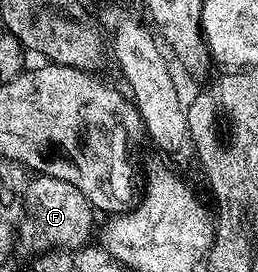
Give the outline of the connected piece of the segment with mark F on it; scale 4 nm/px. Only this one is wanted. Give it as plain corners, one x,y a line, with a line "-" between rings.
36,175
24,192
24,215
17,229
17,242
27,252
42,254
54,248
77,250
84,247
93,228
95,211
81,190
52,176

